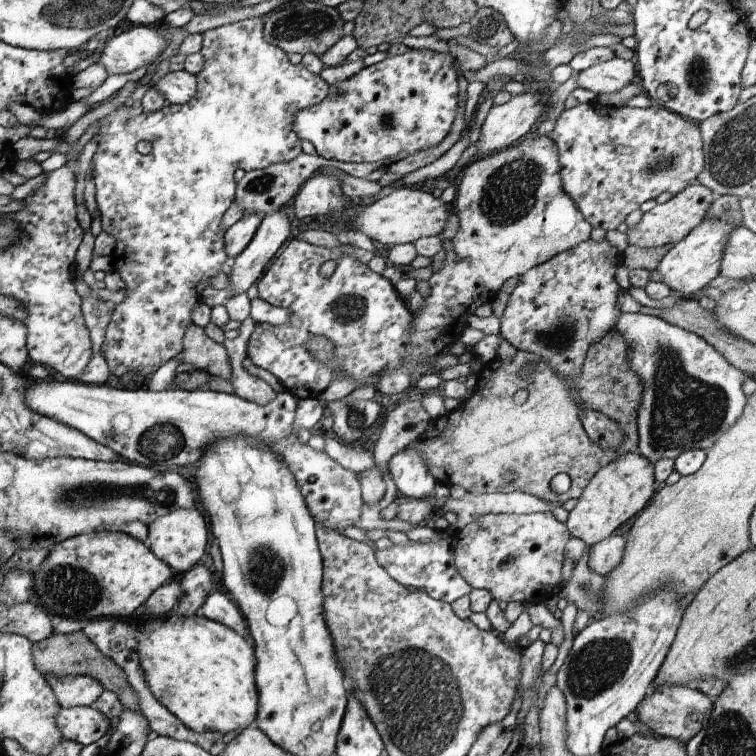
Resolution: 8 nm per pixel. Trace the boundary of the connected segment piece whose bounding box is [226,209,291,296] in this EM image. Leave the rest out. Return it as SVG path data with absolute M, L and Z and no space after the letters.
M284 209L272 212L260 221L254 238L234 260L233 270L228 276L228 290L235 292L234 296L248 292L256 283L264 268L290 236L290 218Z

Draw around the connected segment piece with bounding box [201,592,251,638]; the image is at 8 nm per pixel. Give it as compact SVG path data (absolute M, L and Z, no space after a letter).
M222 592L208 595L201 613L207 619L223 623L224 626L235 630L236 634L242 635L242 638L251 637L251 630L248 630L248 626L246 626L243 612L240 612L240 608L236 606L236 602L230 596L226 596Z

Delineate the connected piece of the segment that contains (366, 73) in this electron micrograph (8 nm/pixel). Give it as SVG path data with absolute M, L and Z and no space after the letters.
M410 48L410 50L402 55L386 57L383 61L373 64L368 67L364 67L357 74L348 78L347 80L336 82L330 86L331 92L328 93L328 98L324 98L322 102L316 103L312 106L306 106L302 108L300 112L296 112L292 116L292 132L296 134L300 140L308 140L312 142L318 155L328 160L338 160L341 162L366 162L366 164L374 164L374 162L384 162L384 160L392 160L396 163L406 156L412 156L420 150L428 150L428 148L434 148L438 146L446 134L450 132L452 124L454 124L454 118L460 110L458 106L458 94L460 94L460 86L458 86L458 80L456 80L456 70L454 70L454 57L450 52L436 52L426 48Z

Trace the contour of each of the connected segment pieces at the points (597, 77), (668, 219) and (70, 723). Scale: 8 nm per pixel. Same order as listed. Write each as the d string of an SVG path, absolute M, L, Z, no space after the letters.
M614 57L573 75L580 88L587 88L599 95L616 92L620 88L632 84L635 77L635 68L634 60Z
M701 183L691 184L667 202L658 203L652 210L645 212L641 221L634 228L627 230L626 236L628 236L629 244L640 246L640 248L661 247L665 244L675 245L705 219L708 208L712 206L715 197L707 186Z
M60 707L56 726L64 739L79 742L83 747L99 741L111 726L108 716L92 707Z

